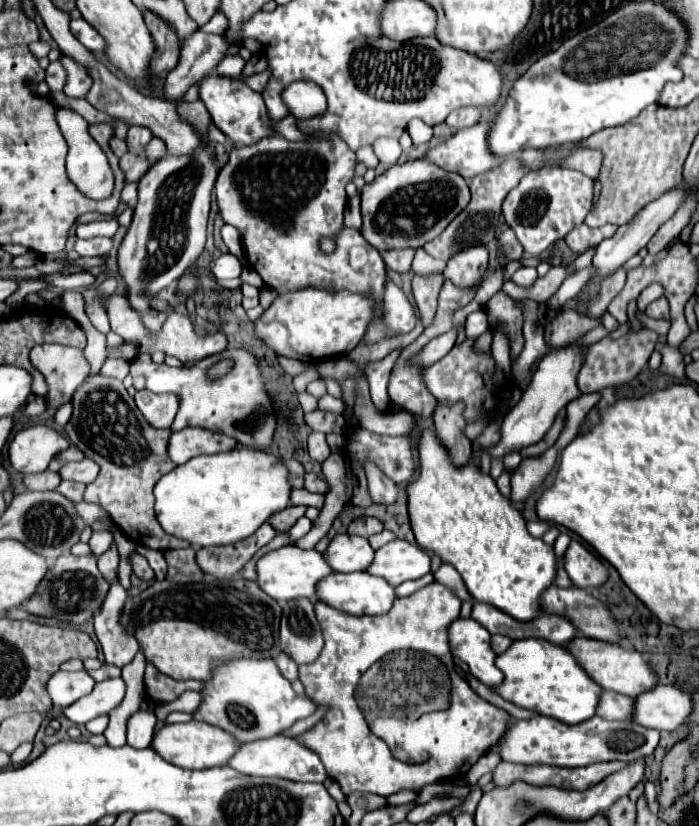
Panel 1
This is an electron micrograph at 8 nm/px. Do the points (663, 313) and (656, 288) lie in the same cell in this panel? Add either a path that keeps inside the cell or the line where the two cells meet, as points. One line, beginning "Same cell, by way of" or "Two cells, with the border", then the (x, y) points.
Two cells, with the border (645, 310), (653, 301), (656, 301), (657, 299), (659, 299), (659, 297), (664, 296)

